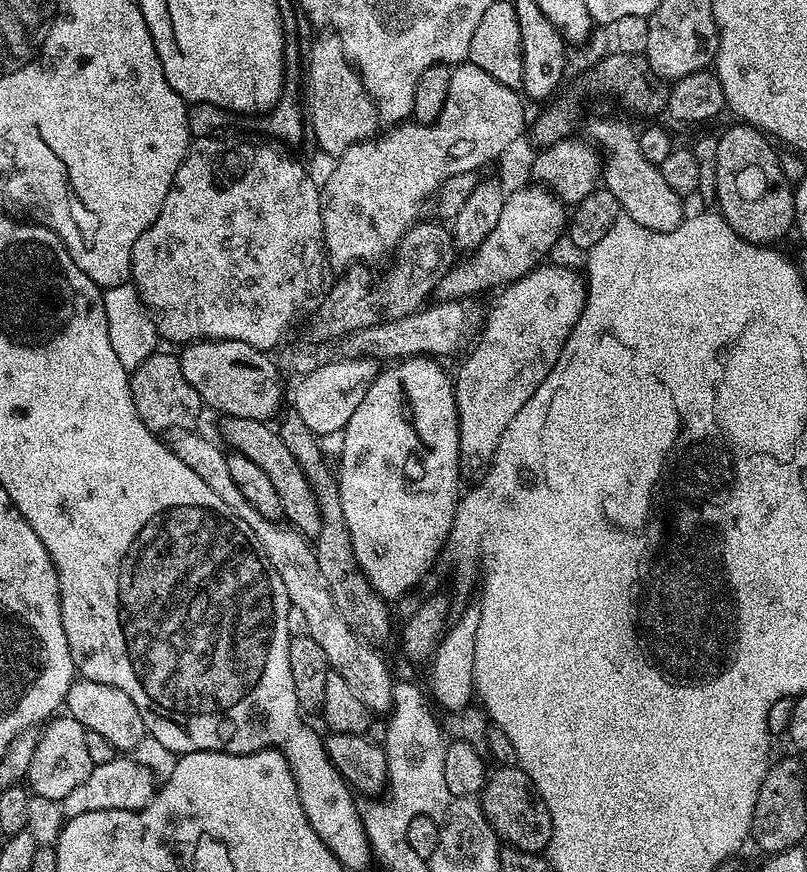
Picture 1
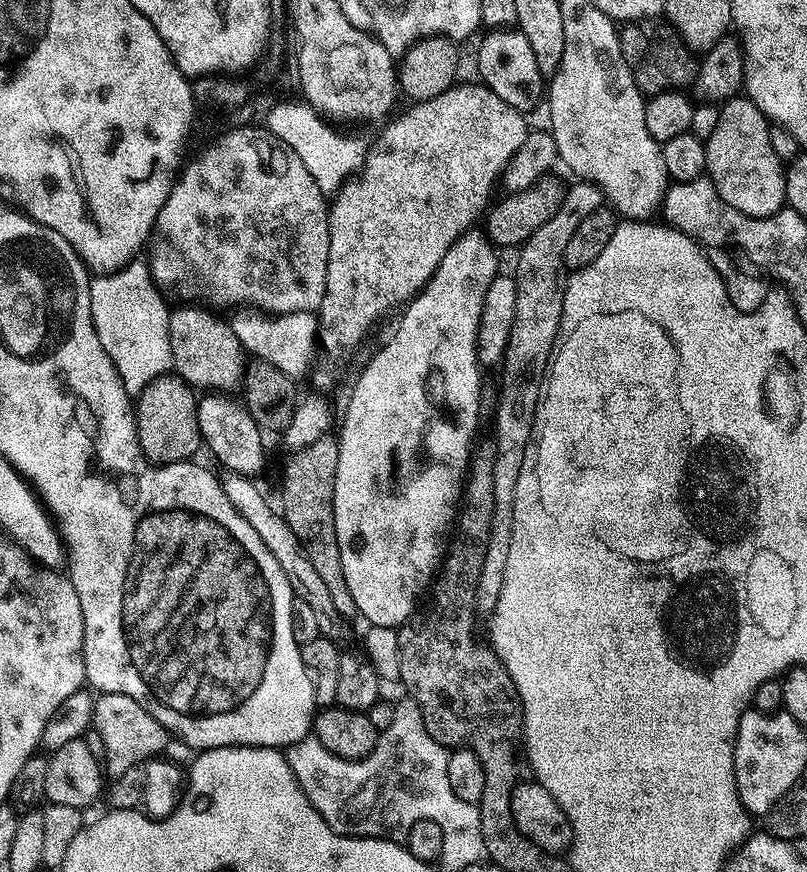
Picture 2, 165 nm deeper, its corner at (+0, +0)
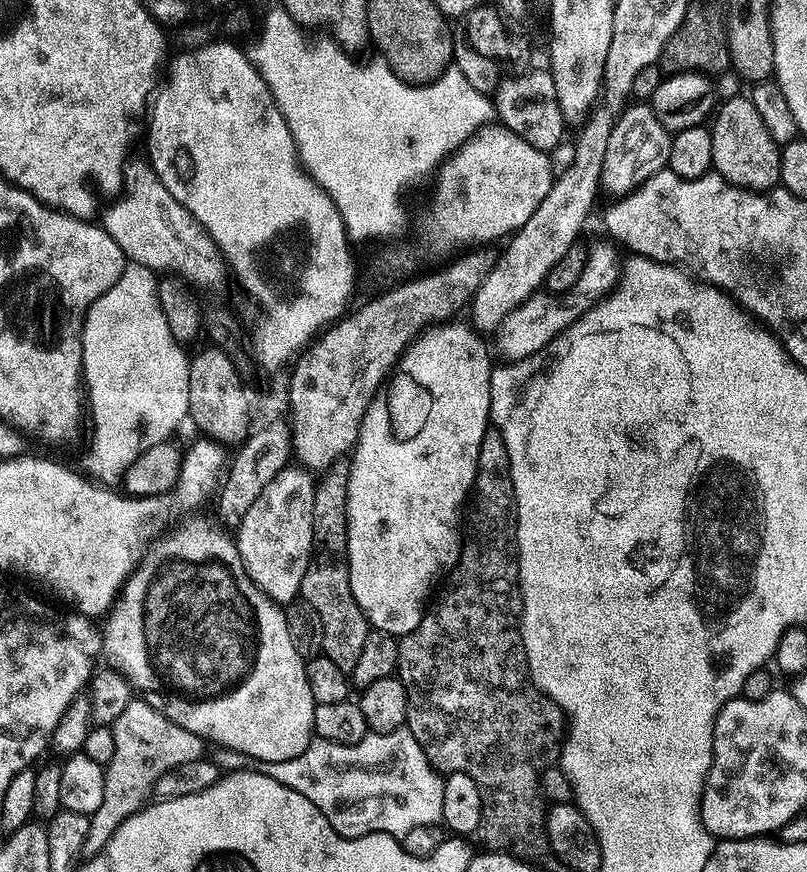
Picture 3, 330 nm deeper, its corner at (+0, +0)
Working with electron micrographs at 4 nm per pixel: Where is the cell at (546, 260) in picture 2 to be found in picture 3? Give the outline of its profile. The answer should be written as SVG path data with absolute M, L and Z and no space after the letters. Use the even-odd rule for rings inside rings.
M636 102L633 105L633 108L625 107L616 117L616 125L610 130L610 142L606 146L606 158L602 158L600 187L612 198L627 196L642 182L668 167L672 133L658 122L658 114L654 114L651 103Z

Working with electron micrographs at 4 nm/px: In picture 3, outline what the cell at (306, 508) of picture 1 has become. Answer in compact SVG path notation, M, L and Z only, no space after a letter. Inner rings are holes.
M341 458L333 461L330 467L319 473L314 502L314 542L312 557L306 574L302 578L300 596L318 610L322 618L323 655L336 663L338 670L351 673L358 654L362 654L362 645L366 643L366 634L370 631L368 619L363 610L354 602L350 590L350 570L348 569L348 475L350 463Z

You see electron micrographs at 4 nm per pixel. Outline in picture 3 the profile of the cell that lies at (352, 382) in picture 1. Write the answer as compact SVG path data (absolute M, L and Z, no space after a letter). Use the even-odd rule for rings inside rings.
M303 466L296 467L286 467L276 475L274 482L270 482L270 486L266 486L266 490L262 490L260 497L254 501L254 506L246 510L234 532L236 545L252 580L281 606L291 604L300 596L302 578L308 569L314 542L314 502L317 481L309 469Z

